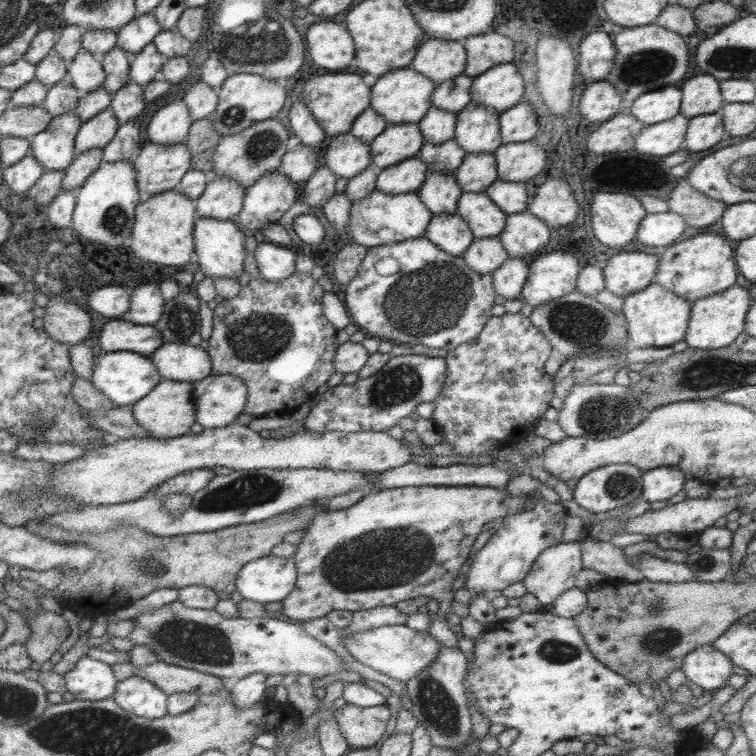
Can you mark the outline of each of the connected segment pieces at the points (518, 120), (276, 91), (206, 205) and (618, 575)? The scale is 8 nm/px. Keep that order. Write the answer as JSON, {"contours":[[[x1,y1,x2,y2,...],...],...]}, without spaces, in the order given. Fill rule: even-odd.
{"contours":[[[525,99,499,113,502,143,528,142,538,132,536,108,532,100]],[[233,74,228,76,228,80,217,90,219,94,219,104,213,113,209,114,209,119,214,123,215,129,222,135,233,135,242,132,245,128,252,126,255,122,276,118,282,104,286,102,286,90,274,80,258,74]],[[213,175,212,182,206,185,205,191,195,200,197,214,220,220,236,219,242,210,245,192,246,188,238,182]],[[587,537,582,540,582,563,584,569,604,573,610,579,628,582,645,579,638,568,630,566,624,550,600,539]]]}

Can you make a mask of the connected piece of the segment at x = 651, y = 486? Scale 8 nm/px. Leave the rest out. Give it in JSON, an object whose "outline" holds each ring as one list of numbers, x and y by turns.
{"outline":[[677,466,658,467,643,473,642,500,661,506,683,490,687,482]]}

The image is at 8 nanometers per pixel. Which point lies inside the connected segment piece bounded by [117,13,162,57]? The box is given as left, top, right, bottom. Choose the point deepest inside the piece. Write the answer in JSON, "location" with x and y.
{"location":[142,30]}

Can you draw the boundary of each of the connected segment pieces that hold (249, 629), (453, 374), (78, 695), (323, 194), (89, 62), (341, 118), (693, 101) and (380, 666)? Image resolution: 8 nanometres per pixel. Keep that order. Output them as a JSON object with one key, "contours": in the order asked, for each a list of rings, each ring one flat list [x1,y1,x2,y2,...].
{"contours":[[[178,599,131,619,136,623,128,634,135,646,147,646,166,664,194,669,222,678,246,678,255,672,272,674,306,674,321,678,340,672,345,660,320,640,309,636,296,622,273,618,226,618,216,609,204,610,184,606]],[[522,314,492,316,482,332,472,340,463,342,447,352,447,375,439,397,434,399,432,420,442,435,441,443,453,446,460,456,484,456,494,447,518,443,533,432,535,424,543,418,554,398,554,380,544,373,544,364,552,352,548,337,542,334]],[[86,654,77,660,76,666,63,674,70,691,76,699,98,701,112,698,118,679,109,664,88,657]],[[323,163,306,180,304,201,310,207,323,207,336,191,338,176]],[[86,50,78,52,74,60,68,62,72,86,82,94,90,94,104,84,105,70,97,57]],[[348,72,322,74,308,80,301,99,326,134,333,137,347,133,354,119,371,106,371,88,368,84,364,84,363,77,358,74,348,74]],[[698,74,682,84,683,97,680,114,694,118,721,111,723,96,719,81,708,74]],[[405,625,382,626,364,630,364,632,356,632,354,636,344,638,342,644,366,668,373,668,405,683,435,660,440,645,442,645,430,633,411,630]]]}

